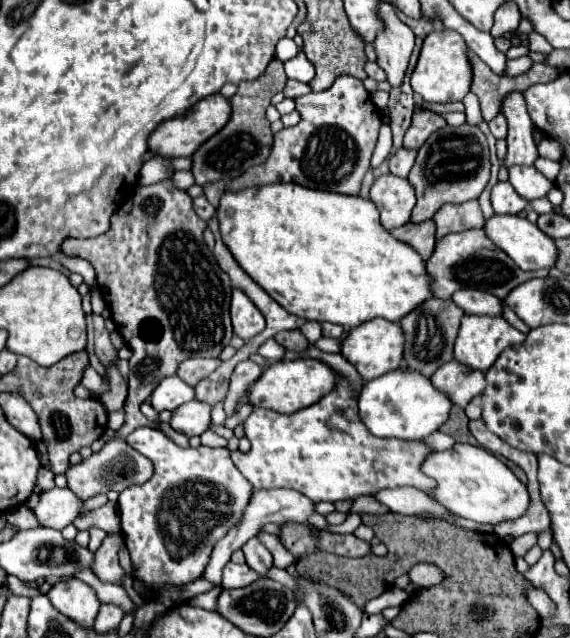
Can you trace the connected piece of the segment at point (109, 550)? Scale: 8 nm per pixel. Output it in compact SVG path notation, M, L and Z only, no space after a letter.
M110 532L102 540L100 548L96 550L96 576L104 582L120 584L124 572L118 564L118 550L124 546L124 538L120 532Z

